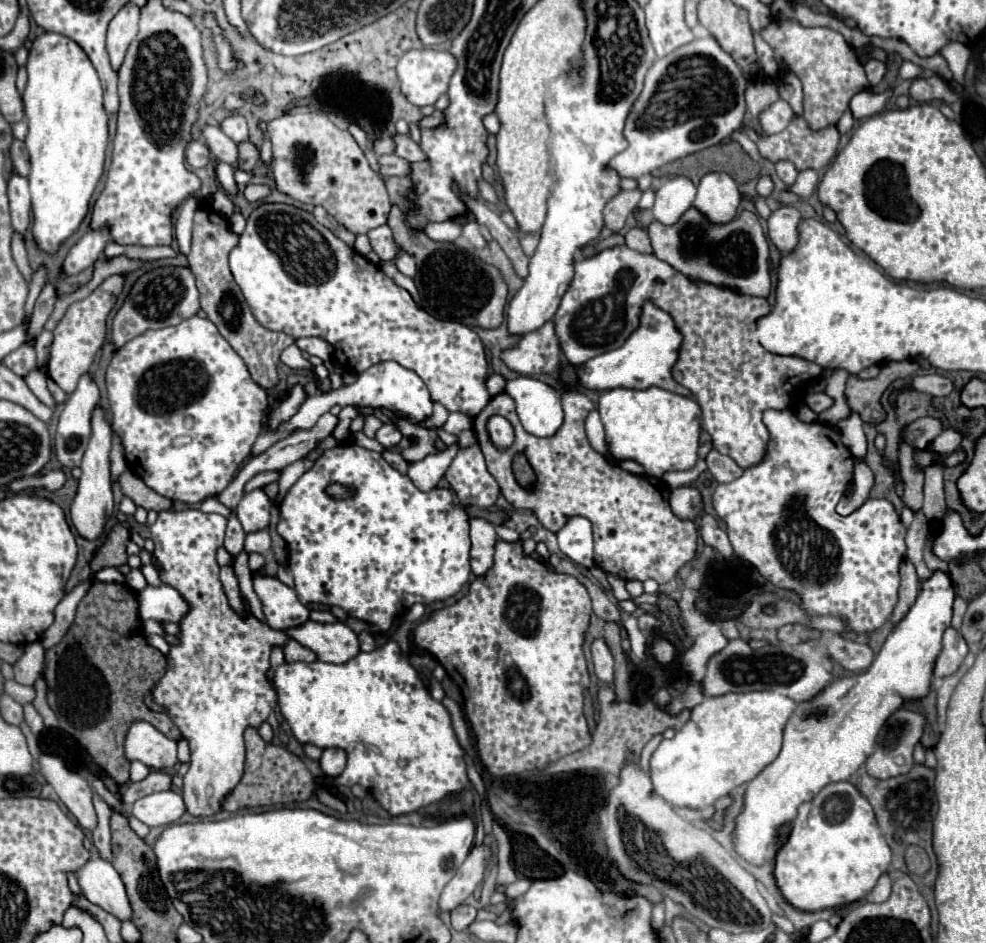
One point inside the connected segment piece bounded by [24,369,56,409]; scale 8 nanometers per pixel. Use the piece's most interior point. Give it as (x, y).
(36, 380)

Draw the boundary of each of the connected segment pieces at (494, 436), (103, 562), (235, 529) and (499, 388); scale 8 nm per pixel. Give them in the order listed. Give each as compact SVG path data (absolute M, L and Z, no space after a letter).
M494 415L488 419L488 435L494 447L498 449L508 449L514 443L514 429L508 419Z
M116 525L112 529L112 533L108 535L108 541L100 547L100 551L96 553L90 567L92 573L90 580L94 578L94 573L104 567L117 567L127 562L128 555L126 553L126 543L128 543L128 529L122 525Z
M232 513L230 519L228 519L226 539L224 539L226 551L228 551L232 557L236 557L236 555L242 551L242 547L244 547L244 539L246 539L246 533L244 533L244 529L242 529L236 513Z
M492 373L492 375L488 377L488 381L486 381L486 387L488 387L490 395L502 393L502 391L504 391L504 387L506 387L506 379L504 379L502 375L498 375L498 373Z

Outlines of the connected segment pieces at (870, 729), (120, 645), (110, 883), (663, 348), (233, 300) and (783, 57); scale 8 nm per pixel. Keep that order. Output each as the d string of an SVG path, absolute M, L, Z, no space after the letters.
M934 571L928 579L920 581L914 605L902 621L894 625L870 669L834 681L812 701L800 703L784 727L780 755L748 783L744 811L736 819L734 843L736 851L748 863L759 866L760 874L754 875L756 889L765 896L773 915L780 915L774 913L775 908L781 909L780 901L785 901L773 876L775 856L790 834L775 834L776 829L789 827L800 803L810 801L824 785L850 779L874 753L876 735L886 719L898 711L904 701L918 701L930 693L934 665L942 649L942 635L952 621L954 599L956 591L950 573Z
M92 583L78 605L72 627L56 647L46 651L44 663L48 703L58 717L60 729L76 737L120 787L128 781L130 761L124 755L124 741L134 721L146 721L166 737L180 739L170 715L154 713L144 703L144 697L166 673L166 657L146 641L140 629L138 599L132 589L122 583Z
M94 857L80 867L76 875L84 897L92 905L118 917L120 921L132 921L132 907L124 889L124 881L108 861Z
M644 303L640 325L632 331L626 343L614 351L606 351L594 359L588 359L584 365L578 367L578 377L584 387L596 391L608 391L620 387L644 391L650 387L660 387L684 397L692 397L692 393L686 387L678 385L672 377L672 365L680 357L680 345L682 345L682 333L678 331L674 319L654 303Z
M198 209L194 215L192 231L192 251L188 255L190 271L196 277L200 291L200 305L208 319L218 327L220 335L232 345L232 349L242 357L252 379L262 389L274 389L278 385L278 357L284 351L284 333L264 329L252 315L248 303L244 301L242 291L234 283L234 277L228 269L228 253L236 247L238 237L230 231L228 221L212 209Z
M780 21L778 23L778 33L760 33L762 39L774 49L774 57L780 63L782 69L794 71L804 87L804 119L808 123L808 127L812 131L820 131L828 125L836 125L838 119L842 117L842 113L848 109L848 101L858 93L870 87L864 67L858 61L858 57L854 55L854 49L846 43L846 39L832 29L824 29L824 27L802 27L794 21Z

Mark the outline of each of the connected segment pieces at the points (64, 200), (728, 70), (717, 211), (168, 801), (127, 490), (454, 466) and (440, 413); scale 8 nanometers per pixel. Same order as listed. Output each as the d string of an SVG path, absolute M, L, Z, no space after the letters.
M42 33L34 39L28 51L28 83L22 95L24 99L24 115L28 119L28 135L26 135L26 149L30 153L30 193L32 193L32 211L34 211L34 225L32 233L40 249L46 253L56 253L58 245L70 237L80 221L88 213L90 197L100 181L104 171L104 153L108 145L108 115L102 105L102 85L94 65L90 63L84 49L60 35L60 33Z
M714 37L694 39L678 47L650 67L644 89L624 125L628 147L606 167L614 169L620 177L638 179L674 159L718 145L724 137L740 129L746 111L744 89L748 85L750 81L736 61L720 49Z
M708 173L698 185L694 207L700 209L714 225L732 221L738 213L740 191L734 179L726 173Z
M160 791L138 799L132 807L132 815L148 827L166 827L178 821L186 813L182 795L176 791Z
M124 471L120 475L120 487L122 487L122 493L126 497L130 497L138 507L144 507L146 511L154 509L154 511L168 511L172 509L172 501L158 495L156 491L148 489L144 485L144 481L140 481L140 477L136 477L132 471Z
M474 443L458 451L445 478L464 507L492 507L500 495L496 479L484 467L480 447Z
M434 403L434 413L432 413L432 417L430 419L426 419L424 423L420 423L420 425L424 425L424 427L442 427L448 418L449 412L442 407L440 403Z

